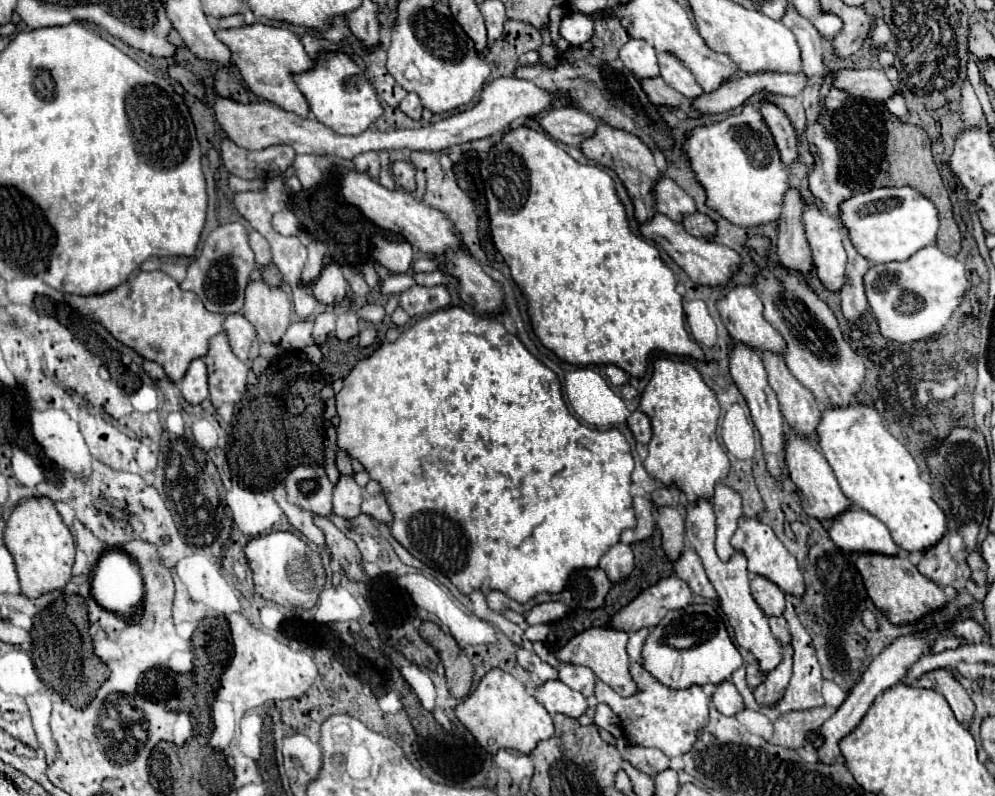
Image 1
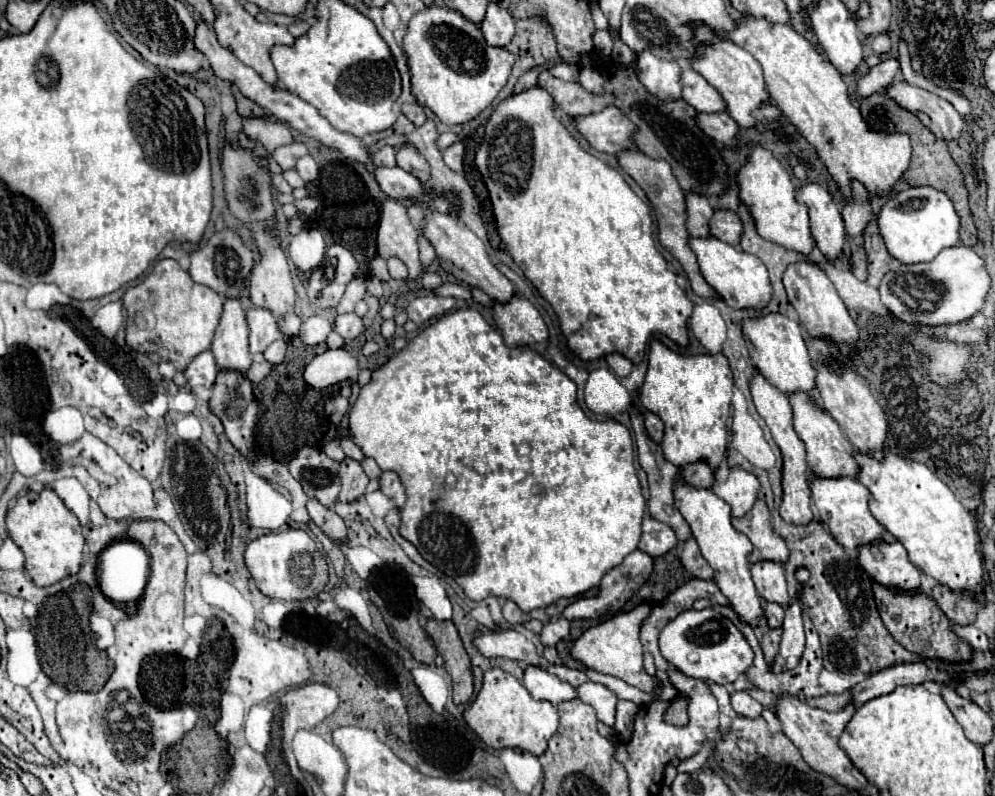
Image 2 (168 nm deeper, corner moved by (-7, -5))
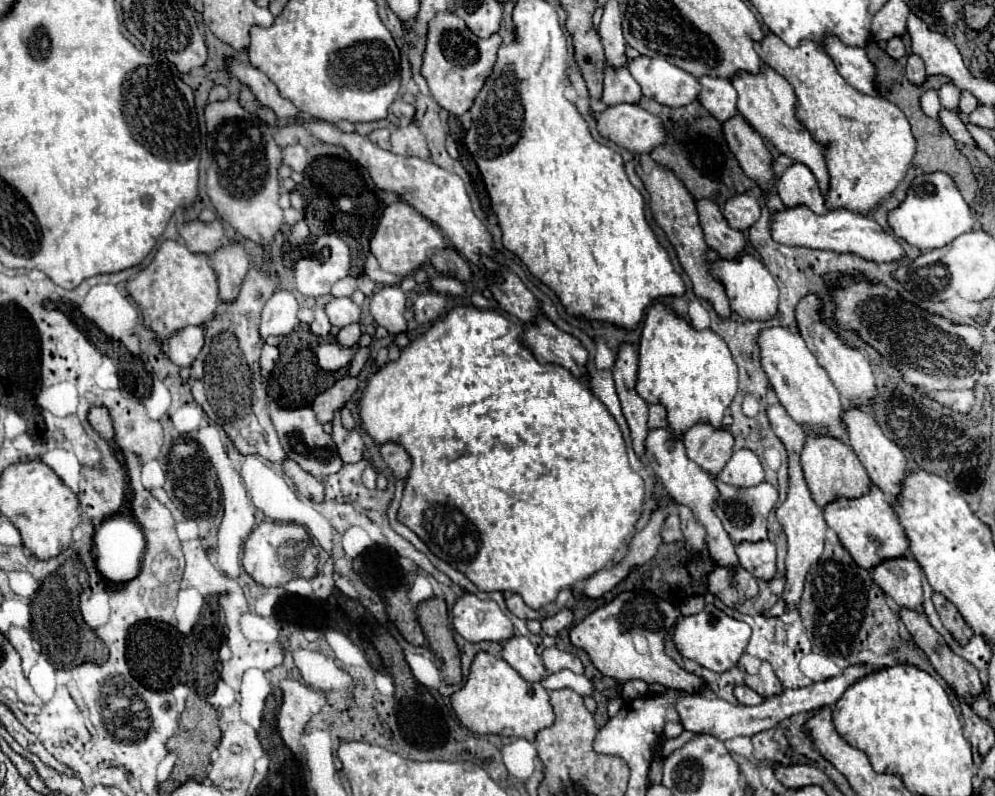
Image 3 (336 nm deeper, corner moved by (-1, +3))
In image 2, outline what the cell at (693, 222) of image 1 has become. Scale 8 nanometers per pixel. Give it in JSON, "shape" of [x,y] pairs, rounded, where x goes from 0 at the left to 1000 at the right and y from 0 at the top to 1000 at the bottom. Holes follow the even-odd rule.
{"shape":[[[723,264],[713,276],[713,291],[717,299],[721,299],[725,304],[741,309],[747,284],[745,284],[745,276],[735,264]]]}

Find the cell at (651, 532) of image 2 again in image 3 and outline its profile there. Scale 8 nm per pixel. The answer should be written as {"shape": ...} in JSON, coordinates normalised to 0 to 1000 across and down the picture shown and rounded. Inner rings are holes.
{"shape":[[[676,643],[666,666],[664,666],[664,673],[666,673],[666,681],[680,681],[680,678],[686,678],[686,668],[684,668],[684,653],[680,648],[680,643]]]}

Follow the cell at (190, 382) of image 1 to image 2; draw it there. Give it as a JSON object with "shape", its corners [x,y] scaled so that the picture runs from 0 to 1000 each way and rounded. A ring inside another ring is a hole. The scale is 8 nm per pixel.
{"shape":[[[202,442],[200,447],[196,447],[196,452],[188,460],[188,465],[184,467],[188,475],[190,487],[198,487],[198,485],[206,485],[208,490],[212,490],[216,485],[216,472],[218,472],[218,462],[216,462],[216,450],[212,447],[212,442]]]}

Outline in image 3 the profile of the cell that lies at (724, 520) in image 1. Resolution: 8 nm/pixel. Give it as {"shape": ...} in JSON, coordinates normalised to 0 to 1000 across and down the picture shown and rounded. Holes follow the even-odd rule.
{"shape":[[[745,563],[737,568],[733,583],[721,595],[721,601],[729,603],[729,608],[735,611],[753,613],[753,611],[761,611],[769,601],[769,595],[763,573],[751,563]]]}

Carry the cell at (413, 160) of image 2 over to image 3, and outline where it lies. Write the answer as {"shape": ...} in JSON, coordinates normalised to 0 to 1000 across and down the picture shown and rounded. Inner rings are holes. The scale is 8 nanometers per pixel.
{"shape":[[[405,153],[393,166],[393,188],[403,196],[419,196],[423,201],[431,198],[429,176],[417,153]]]}

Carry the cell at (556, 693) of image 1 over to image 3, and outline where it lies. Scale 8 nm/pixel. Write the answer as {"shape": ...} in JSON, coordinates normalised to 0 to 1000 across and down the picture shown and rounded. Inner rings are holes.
{"shape":[[[514,799],[504,817],[504,824],[528,852],[528,854],[544,854],[550,842],[546,839],[544,827],[540,824],[536,809],[528,799]]]}

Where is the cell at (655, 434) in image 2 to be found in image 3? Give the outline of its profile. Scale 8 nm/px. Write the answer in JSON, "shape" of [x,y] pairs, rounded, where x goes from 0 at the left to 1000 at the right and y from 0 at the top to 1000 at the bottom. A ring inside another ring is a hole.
{"shape":[[[666,508],[652,510],[652,538],[670,538],[670,513]]]}

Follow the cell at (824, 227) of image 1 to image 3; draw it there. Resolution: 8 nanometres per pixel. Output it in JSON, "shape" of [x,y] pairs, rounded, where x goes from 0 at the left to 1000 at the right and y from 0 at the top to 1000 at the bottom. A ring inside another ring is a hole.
{"shape":[[[799,204],[797,209],[793,209],[781,229],[781,241],[791,261],[811,259],[815,266],[821,269],[831,266],[829,249],[823,239],[823,231],[817,216],[809,206]]]}

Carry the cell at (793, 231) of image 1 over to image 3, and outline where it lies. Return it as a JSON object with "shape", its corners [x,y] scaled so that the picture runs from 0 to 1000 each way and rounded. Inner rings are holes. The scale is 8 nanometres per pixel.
{"shape":[[[811,372],[809,377],[805,377],[805,382],[801,384],[801,410],[803,410],[803,420],[807,422],[811,437],[819,445],[821,455],[825,462],[829,462],[829,467],[833,470],[835,480],[839,482],[841,492],[845,495],[845,500],[859,513],[867,513],[867,510],[877,510],[881,503],[881,485],[879,485],[879,472],[875,467],[873,455],[867,450],[867,445],[863,440],[855,440],[847,432],[847,427],[825,405],[825,377],[821,372]]]}

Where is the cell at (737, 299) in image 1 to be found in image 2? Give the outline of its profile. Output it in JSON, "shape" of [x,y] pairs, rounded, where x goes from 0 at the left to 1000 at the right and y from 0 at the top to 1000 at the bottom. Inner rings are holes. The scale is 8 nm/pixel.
{"shape":[[[773,392],[769,397],[745,402],[745,415],[759,462],[767,467],[767,472],[771,472],[775,482],[779,482],[789,495],[795,495],[799,490],[819,490],[819,465],[815,460],[803,405],[791,399],[789,394]]]}

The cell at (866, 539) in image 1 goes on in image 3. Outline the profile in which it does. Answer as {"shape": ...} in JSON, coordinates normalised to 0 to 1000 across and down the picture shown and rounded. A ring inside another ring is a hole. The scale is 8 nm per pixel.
{"shape":[[[916,698],[891,704],[885,711],[877,714],[875,721],[877,729],[881,729],[883,739],[904,761],[920,766],[928,759],[926,714]]]}

